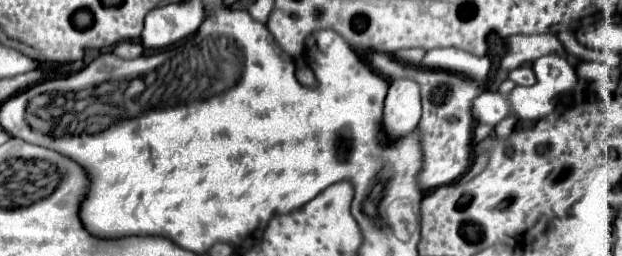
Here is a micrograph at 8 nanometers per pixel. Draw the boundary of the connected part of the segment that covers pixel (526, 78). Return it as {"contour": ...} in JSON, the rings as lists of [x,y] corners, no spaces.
{"contour":[[[522,65],[522,67],[514,69],[514,71],[510,71],[510,79],[516,85],[534,85],[536,83],[536,75],[534,75],[530,65]]]}

